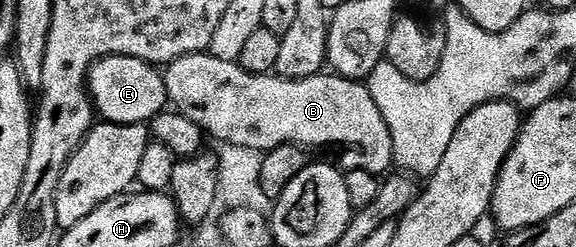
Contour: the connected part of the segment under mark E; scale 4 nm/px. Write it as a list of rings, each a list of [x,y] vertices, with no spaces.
[[[106,56],[104,60],[98,60],[91,67],[87,87],[96,113],[108,124],[147,124],[169,104],[163,72],[141,58]]]

